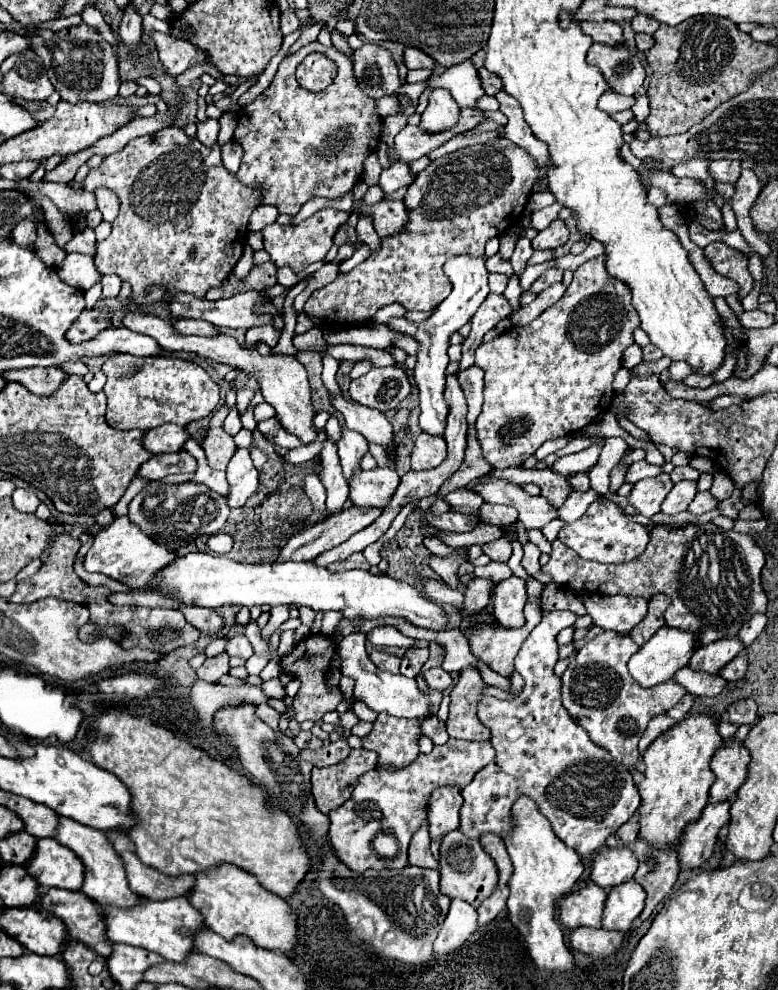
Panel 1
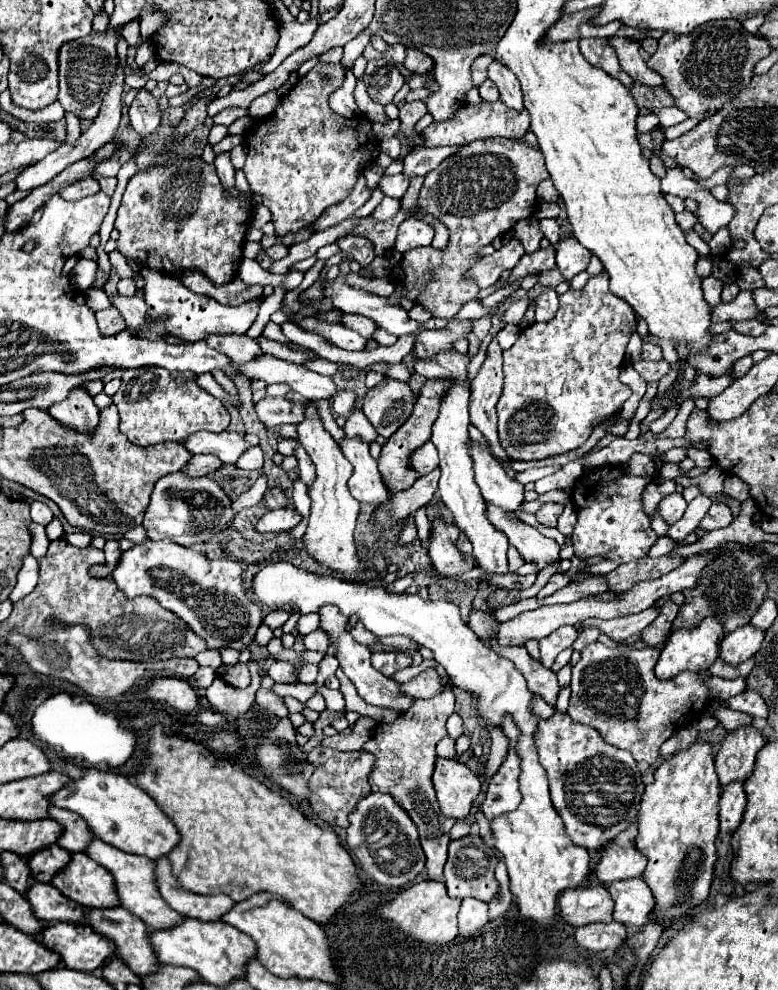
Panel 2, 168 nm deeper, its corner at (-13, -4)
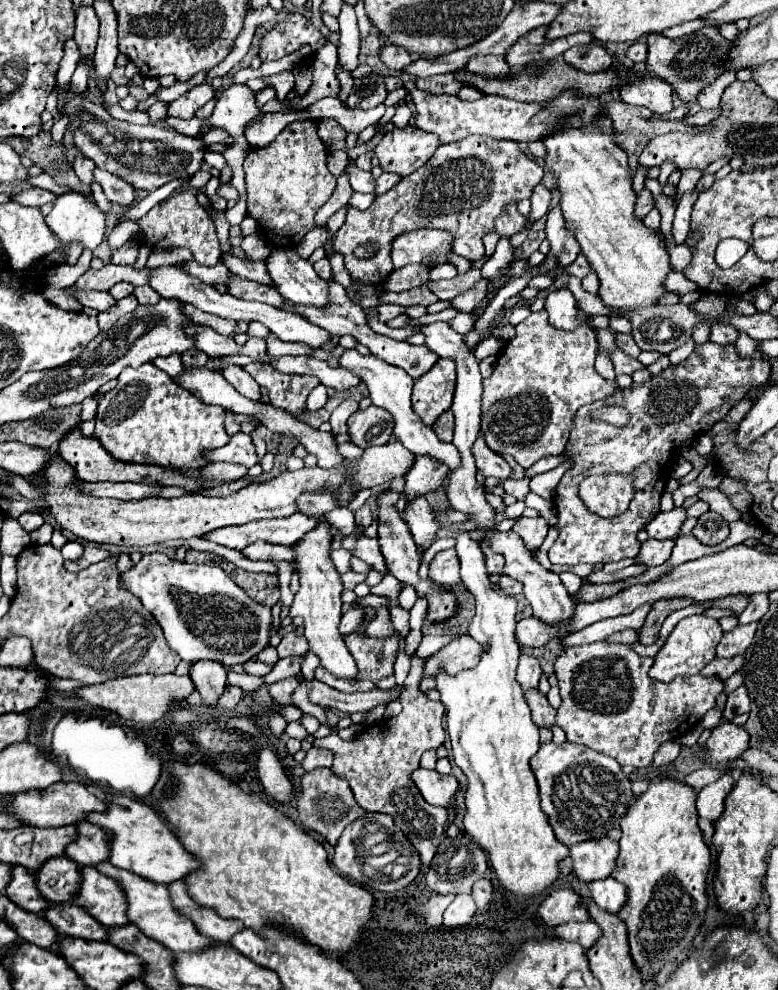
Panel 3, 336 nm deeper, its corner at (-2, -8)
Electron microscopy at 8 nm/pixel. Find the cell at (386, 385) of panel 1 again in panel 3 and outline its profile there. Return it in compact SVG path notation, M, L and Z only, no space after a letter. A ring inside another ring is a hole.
M368 406L366 410L356 410L348 418L348 434L352 442L360 448L386 444L392 436L394 422L392 414L380 406Z

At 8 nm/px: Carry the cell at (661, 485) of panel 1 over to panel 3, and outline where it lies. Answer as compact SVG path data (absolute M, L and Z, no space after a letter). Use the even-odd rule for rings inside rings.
M672 508L670 512L658 512L654 516L654 520L650 520L646 530L648 530L650 538L658 538L658 540L676 538L684 520L686 520L686 510L684 508Z

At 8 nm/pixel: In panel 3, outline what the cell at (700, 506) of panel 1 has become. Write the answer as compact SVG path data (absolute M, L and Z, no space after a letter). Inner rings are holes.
M708 510L698 518L698 524L694 526L692 532L702 544L716 546L728 536L728 522L718 512Z

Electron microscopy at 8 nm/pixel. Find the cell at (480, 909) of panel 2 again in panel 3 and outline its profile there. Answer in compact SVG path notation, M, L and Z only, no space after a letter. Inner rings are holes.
M458 894L444 912L444 926L448 926L448 928L466 926L472 920L474 912L476 912L476 904L474 904L472 896Z

